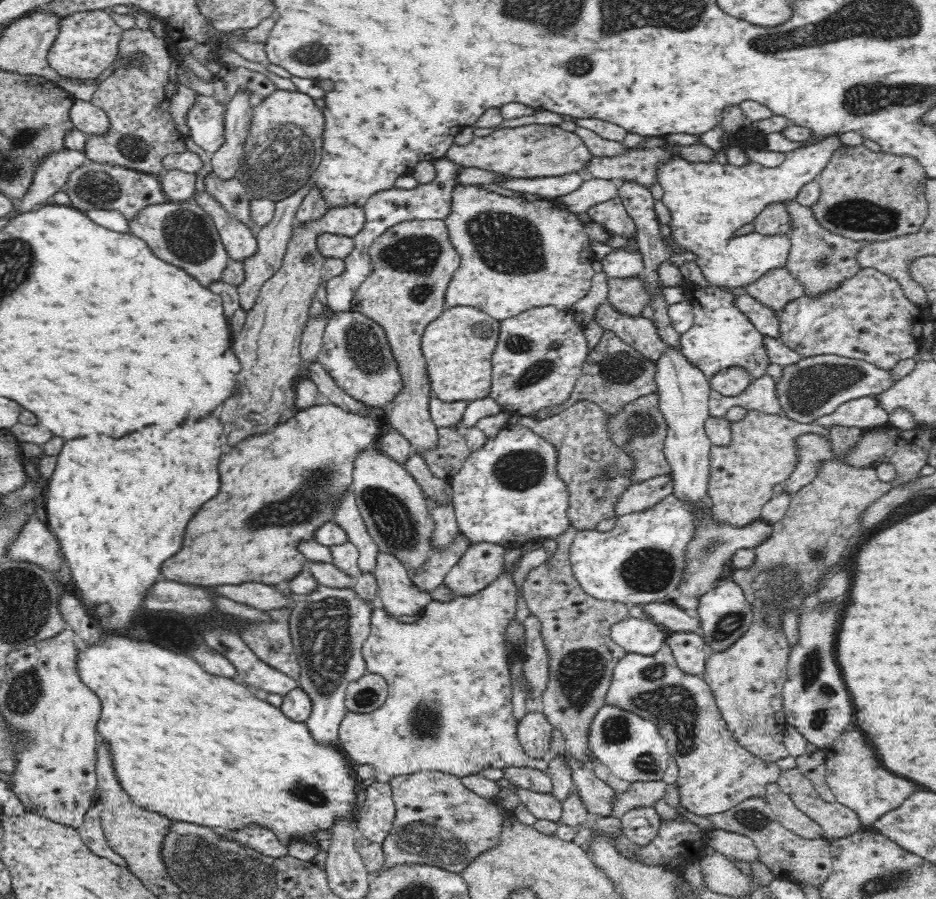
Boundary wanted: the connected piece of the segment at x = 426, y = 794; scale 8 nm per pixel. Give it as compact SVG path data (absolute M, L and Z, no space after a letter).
M422 771L411 775L392 777L389 781L389 785L393 790L393 801L396 807L395 819L391 831L381 843L384 862L379 872L389 871L392 867L408 863L409 865L436 865L436 868L443 868L446 871L460 874L469 864L472 864L473 860L476 860L478 855L482 855L484 851L495 847L500 842L501 832L503 831L503 816L506 814L506 809L498 805L495 799L478 796L475 792L472 792L472 789L466 788L463 780L458 775L451 775L440 771Z

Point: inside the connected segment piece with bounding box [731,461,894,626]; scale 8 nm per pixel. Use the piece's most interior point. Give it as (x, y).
(822, 517)

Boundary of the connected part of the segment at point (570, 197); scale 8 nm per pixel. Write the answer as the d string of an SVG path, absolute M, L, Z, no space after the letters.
M594 178L584 181L578 190L556 197L554 200L564 209L575 214L587 212L590 206L618 197L618 186L612 180Z

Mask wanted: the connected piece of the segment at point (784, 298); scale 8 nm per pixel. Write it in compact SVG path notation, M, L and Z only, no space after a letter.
M780 266L766 272L756 282L744 287L746 294L758 299L764 306L774 311L782 310L784 304L797 299L805 293L787 266Z

